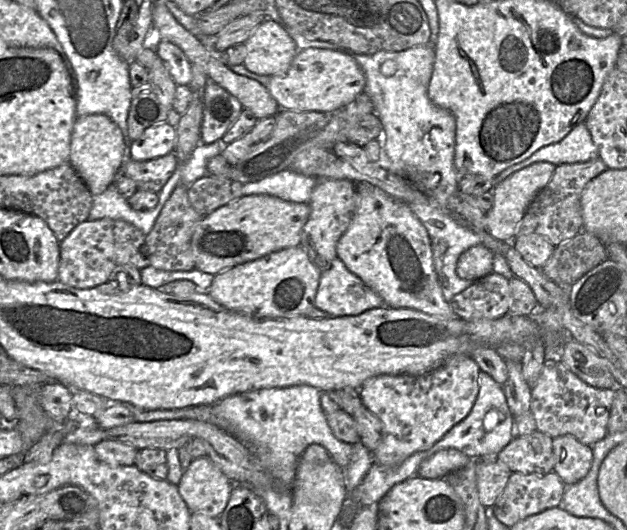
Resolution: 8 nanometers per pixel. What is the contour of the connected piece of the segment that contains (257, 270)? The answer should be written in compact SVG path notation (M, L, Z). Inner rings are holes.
M302 246L288 247L214 275L208 295L223 307L257 319L304 316L314 307L321 271Z

